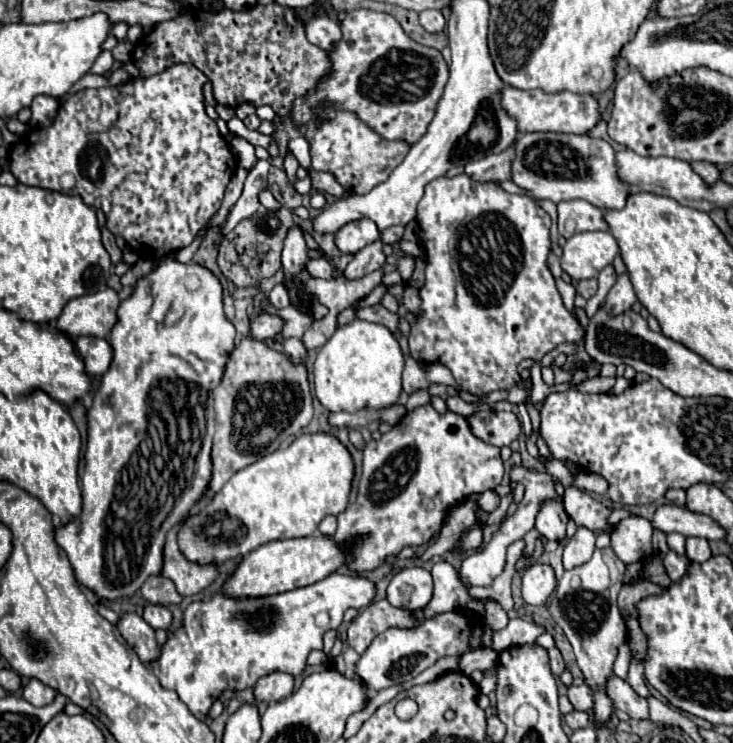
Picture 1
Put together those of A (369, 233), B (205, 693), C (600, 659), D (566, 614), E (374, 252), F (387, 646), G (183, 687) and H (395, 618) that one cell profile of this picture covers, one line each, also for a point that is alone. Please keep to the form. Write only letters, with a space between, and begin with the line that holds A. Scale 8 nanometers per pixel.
A
B G
C D
E
F
H

